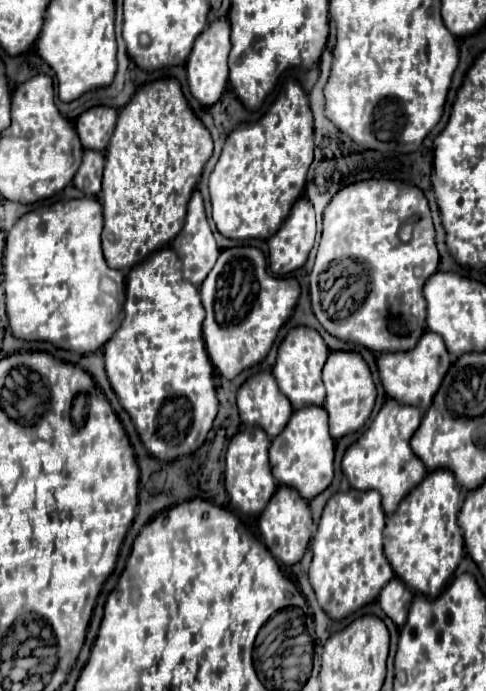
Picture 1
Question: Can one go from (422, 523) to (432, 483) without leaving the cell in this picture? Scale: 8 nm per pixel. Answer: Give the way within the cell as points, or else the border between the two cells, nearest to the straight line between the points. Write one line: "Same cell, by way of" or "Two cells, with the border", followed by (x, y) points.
Same cell, by way of (418, 519)

